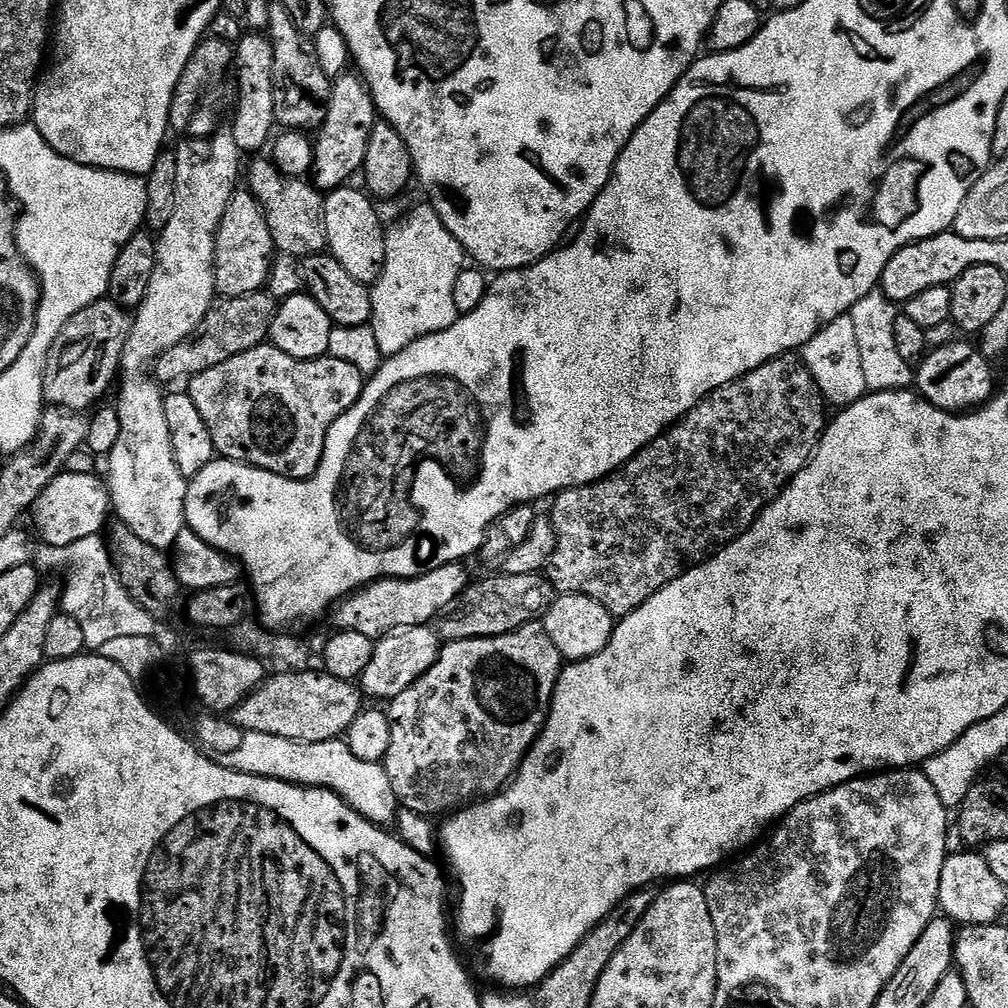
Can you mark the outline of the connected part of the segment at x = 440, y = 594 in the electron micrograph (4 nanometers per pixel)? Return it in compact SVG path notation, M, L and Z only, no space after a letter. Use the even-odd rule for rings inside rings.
M463 563L438 566L438 570L430 570L421 576L415 576L412 580L393 580L385 578L376 580L372 584L366 584L356 589L350 596L345 596L339 604L335 605L331 613L335 627L342 632L354 634L366 634L373 642L392 636L396 632L403 632L406 628L423 628L431 625L441 614L447 613L455 605L456 599L462 595L464 589L470 583L468 572Z

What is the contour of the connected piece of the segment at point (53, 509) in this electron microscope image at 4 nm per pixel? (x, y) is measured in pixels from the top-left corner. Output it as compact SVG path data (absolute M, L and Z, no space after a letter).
M65 470L58 478L54 478L54 482L50 482L50 486L46 486L46 490L42 490L34 505L34 513L36 528L47 547L65 548L74 542L82 542L82 538L100 536L105 531L109 523L110 497L107 483L96 475L95 471Z

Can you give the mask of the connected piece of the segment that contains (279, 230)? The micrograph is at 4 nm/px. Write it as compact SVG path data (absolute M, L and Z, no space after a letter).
M268 158L254 161L249 168L247 165L246 188L260 204L277 249L285 256L297 258L323 253L328 247L324 196L320 189L307 179L304 181L296 176L287 176L275 167L279 168Z

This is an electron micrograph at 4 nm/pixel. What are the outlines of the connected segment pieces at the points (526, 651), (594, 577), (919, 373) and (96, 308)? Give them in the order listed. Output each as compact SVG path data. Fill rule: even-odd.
M533 622L522 626L517 632L491 636L490 638L474 638L473 640L449 640L441 647L440 657L402 694L398 694L387 705L386 711L390 722L390 750L386 754L383 766L390 778L390 786L394 786L394 794L401 809L417 812L429 818L443 817L451 814L473 802L489 799L497 792L503 792L512 783L524 756L532 748L532 744L540 737L544 724L548 720L548 711L552 705L552 695L560 677L562 657L558 646L550 642L550 634L546 634L543 623Z
M796 354L779 356L758 366L758 370L750 370L742 378L711 392L705 400L698 402L698 406L694 406L694 410L687 412L679 424L672 425L654 442L647 444L634 459L626 462L617 472L604 477L603 480L595 480L593 484L583 484L580 488L567 488L564 492L556 493L551 501L553 504L550 513L556 531L556 549L546 569L553 589L560 594L594 598L602 606L606 606L606 610L614 618L623 618L638 610L638 606L642 606L658 590L674 582L689 568L695 568L697 564L703 564L705 560L715 556L720 549L734 542L752 527L765 508L784 491L784 487L806 467L808 459L815 454L826 427L824 408L826 409L824 395L814 382L810 370L804 365L803 359Z
M961 340L952 341L942 347L931 349L921 359L915 375L915 391L929 400L935 408L947 412L959 414L975 410L994 395L994 376L990 364L987 356L973 343L970 345Z
M111 298L94 302L86 306L86 310L78 310L78 314L74 314L74 318L66 322L62 334L58 334L58 342L54 342L54 350L50 350L50 358L46 362L44 371L45 401L57 408L68 408L71 412L84 412L99 405L103 401L100 399L107 394L111 384L113 387L120 372L122 350L126 346L126 338L132 329L132 321L133 317L120 305L115 304Z

